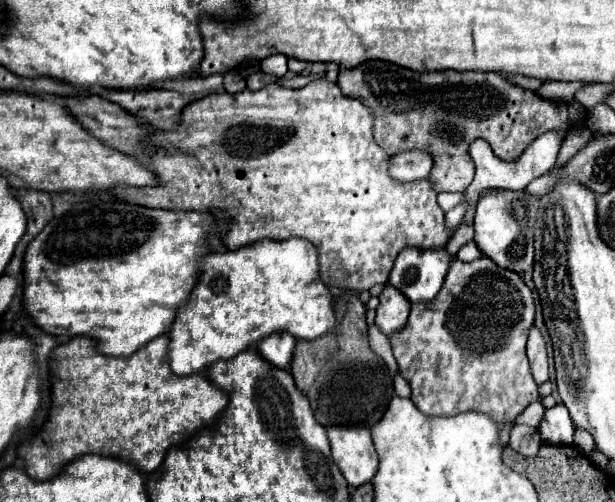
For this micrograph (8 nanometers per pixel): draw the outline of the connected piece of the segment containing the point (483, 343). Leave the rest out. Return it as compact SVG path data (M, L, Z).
M484 256L484 258L474 260L474 262L454 260L452 266L450 266L450 270L448 270L448 276L444 280L444 286L438 292L438 296L426 304L426 310L414 310L414 304L412 304L408 322L398 332L394 332L390 336L390 342L392 342L394 358L398 362L398 372L410 384L410 388L412 388L412 402L424 414L432 414L432 416L456 416L456 414L462 414L462 412L482 412L482 414L490 416L496 424L506 424L506 422L514 422L516 416L522 414L524 408L530 402L536 402L540 398L538 386L536 386L536 382L534 382L534 378L530 374L530 366L528 366L528 358L526 358L526 338L528 338L528 330L532 328L532 324L534 324L534 298L532 298L530 288L524 284L522 276L516 274L516 272L512 272L512 270L500 268L490 258Z

